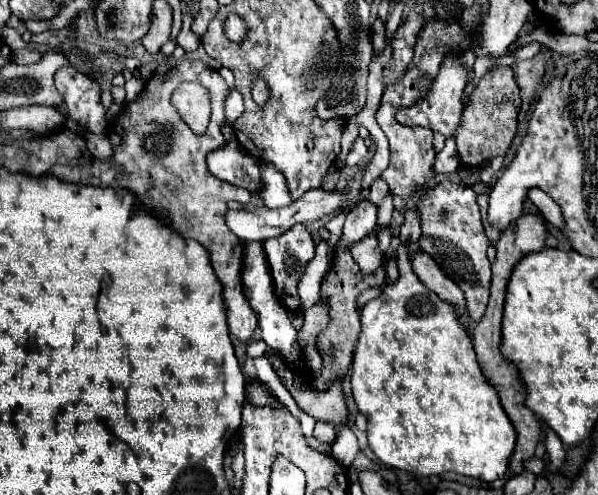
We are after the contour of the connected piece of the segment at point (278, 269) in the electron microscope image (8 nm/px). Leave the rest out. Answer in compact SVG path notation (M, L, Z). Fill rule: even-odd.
M293 225L283 235L273 237L273 239L267 239L263 243L263 249L265 249L267 263L269 263L269 269L271 269L271 275L273 275L273 285L275 285L277 299L281 301L281 305L287 311L293 311L293 313L299 311L301 309L301 299L297 297L297 283L299 283L299 277L303 275L305 265L315 255L315 243L313 243L311 233L305 229L305 225Z

